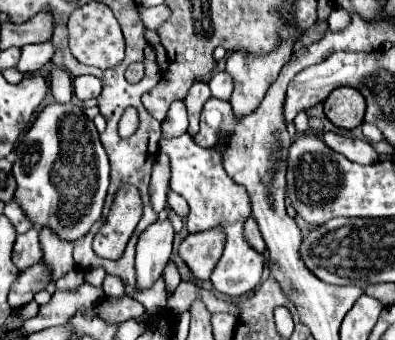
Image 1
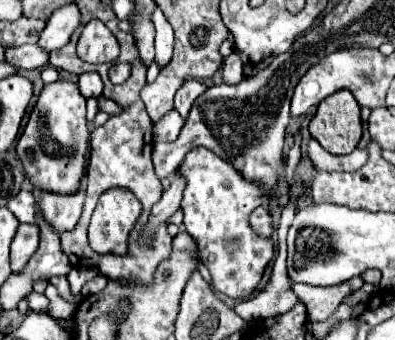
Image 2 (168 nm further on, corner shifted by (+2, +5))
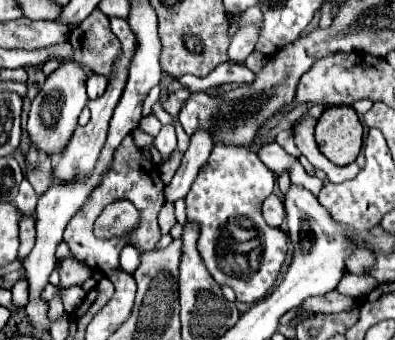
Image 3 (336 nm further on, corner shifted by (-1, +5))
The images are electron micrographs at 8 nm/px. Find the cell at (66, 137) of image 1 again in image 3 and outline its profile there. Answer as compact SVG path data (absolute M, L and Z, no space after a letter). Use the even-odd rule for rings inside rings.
M73 60L59 64L59 68L47 76L41 92L35 96L31 104L29 124L27 124L29 138L39 150L47 154L61 154L65 150L69 138L77 128L77 118L87 104L85 80L87 80L87 72L83 70L81 64Z

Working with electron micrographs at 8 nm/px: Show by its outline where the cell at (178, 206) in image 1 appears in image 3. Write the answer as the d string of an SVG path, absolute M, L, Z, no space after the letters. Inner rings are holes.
M165 202L161 212L159 212L159 228L161 228L161 234L167 234L171 230L171 226L175 224L175 214L173 214L173 204Z

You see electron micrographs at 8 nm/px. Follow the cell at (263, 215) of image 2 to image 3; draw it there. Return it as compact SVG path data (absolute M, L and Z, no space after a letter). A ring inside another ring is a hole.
M271 194L271 196L265 200L265 204L263 204L263 218L265 218L267 224L271 224L271 226L279 226L279 224L283 222L283 218L285 218L285 208L283 208L283 202L281 202L275 194Z

